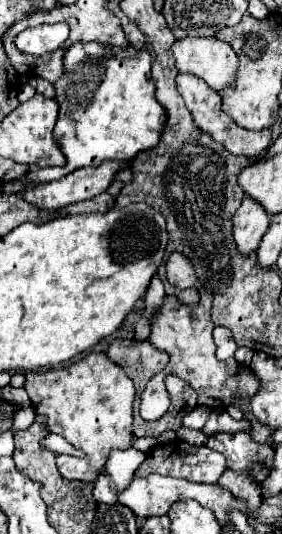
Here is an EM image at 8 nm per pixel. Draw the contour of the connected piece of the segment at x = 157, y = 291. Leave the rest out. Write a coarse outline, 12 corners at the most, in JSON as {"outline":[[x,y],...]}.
{"outline":[[152,278],[146,290],[146,308],[158,308],[164,298],[164,286]]}

